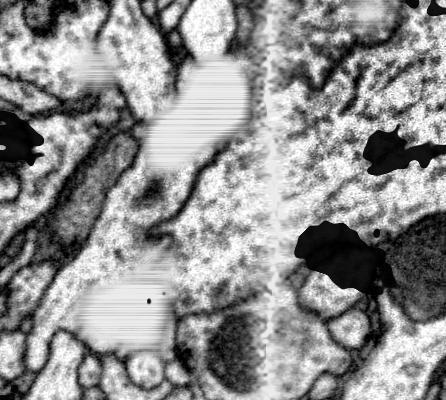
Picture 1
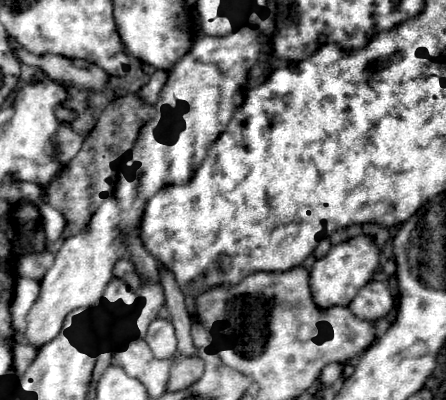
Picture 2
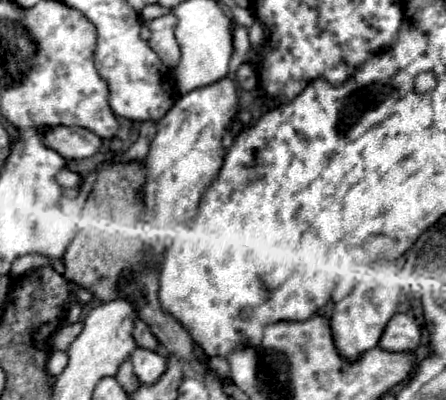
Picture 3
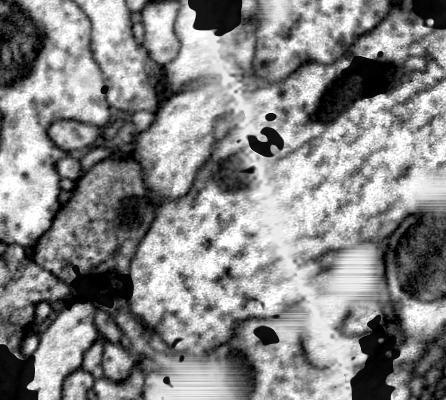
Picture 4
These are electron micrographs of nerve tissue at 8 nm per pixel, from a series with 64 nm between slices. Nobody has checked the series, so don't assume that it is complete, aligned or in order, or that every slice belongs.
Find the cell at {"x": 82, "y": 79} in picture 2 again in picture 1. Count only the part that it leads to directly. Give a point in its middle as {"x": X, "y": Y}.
{"x": 33, "y": 101}

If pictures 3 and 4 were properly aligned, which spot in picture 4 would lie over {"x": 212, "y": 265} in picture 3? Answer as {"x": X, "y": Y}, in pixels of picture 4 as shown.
{"x": 183, "y": 259}

